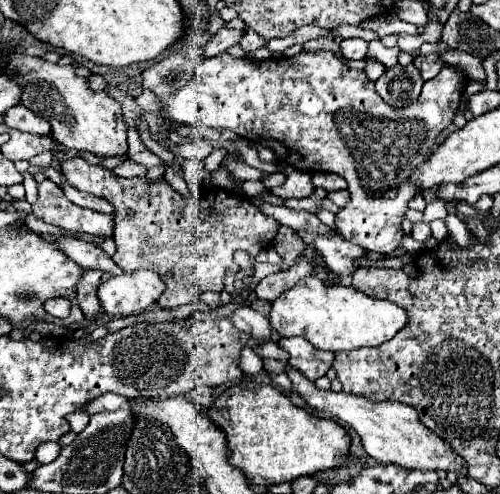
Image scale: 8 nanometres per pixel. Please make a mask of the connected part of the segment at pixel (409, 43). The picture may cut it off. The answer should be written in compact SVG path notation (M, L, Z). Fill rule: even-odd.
M402 34L400 40L398 40L398 48L402 52L408 52L412 54L416 48L422 46L422 36L408 36L408 34Z

